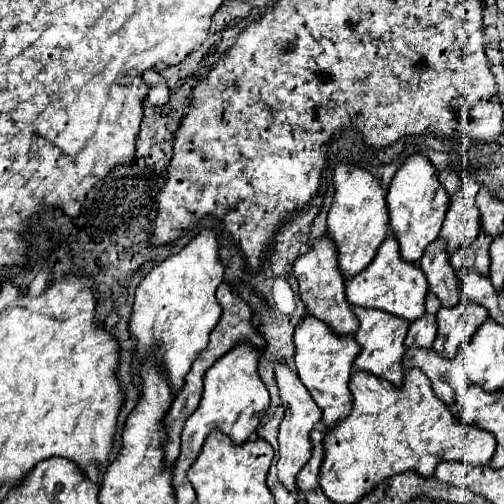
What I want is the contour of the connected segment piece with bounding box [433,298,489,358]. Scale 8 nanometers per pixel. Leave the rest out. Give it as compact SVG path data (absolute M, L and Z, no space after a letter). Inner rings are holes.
M461 302L453 308L441 308L437 312L437 338L433 342L433 348L439 354L445 354L445 358L453 358L461 344L465 344L475 330L489 318L487 310L483 306L477 306L475 302Z

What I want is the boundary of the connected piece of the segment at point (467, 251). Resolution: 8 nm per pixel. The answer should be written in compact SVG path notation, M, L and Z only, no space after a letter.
M481 228L477 240L473 244L461 246L453 256L451 256L451 264L455 270L463 270L463 268L473 268L479 270L481 274L489 274L489 246L491 246L489 234Z

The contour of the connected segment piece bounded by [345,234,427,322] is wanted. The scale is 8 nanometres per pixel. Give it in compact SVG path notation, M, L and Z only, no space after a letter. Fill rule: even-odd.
M391 234L377 248L373 262L365 270L361 270L359 274L355 274L353 278L345 282L345 294L347 294L349 304L353 306L383 310L383 312L389 312L389 314L395 314L399 318L413 322L415 318L421 318L421 314L425 312L427 278L419 270L417 264L401 260L401 254L397 250L397 240Z

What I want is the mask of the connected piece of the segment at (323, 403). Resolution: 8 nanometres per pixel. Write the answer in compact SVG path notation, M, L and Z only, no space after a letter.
M305 316L297 322L295 334L293 334L297 352L295 352L295 366L299 372L301 382L309 390L311 398L323 412L323 422L327 428L337 424L345 414L349 414L351 408L351 368L353 360L359 356L361 346L353 336L337 336L325 322L317 320L315 316Z

